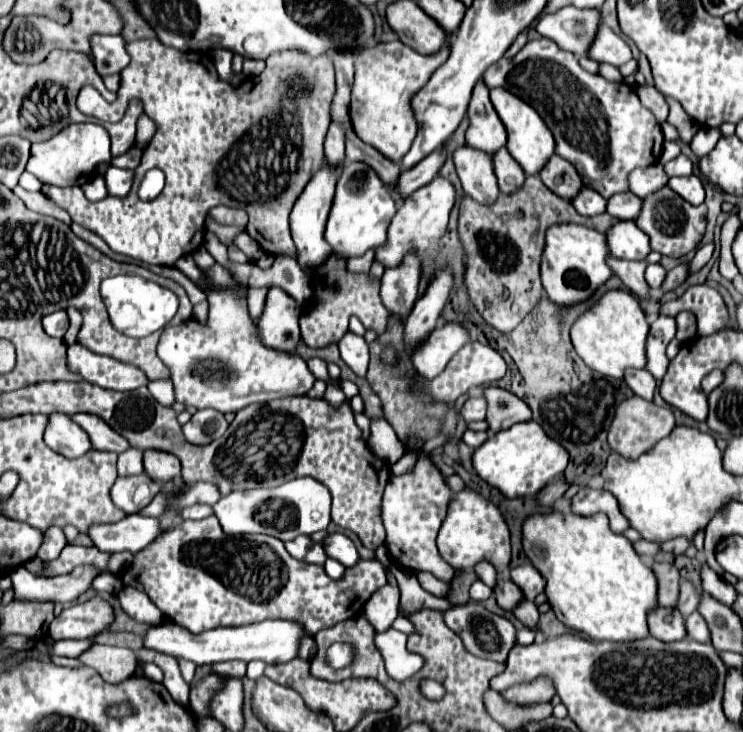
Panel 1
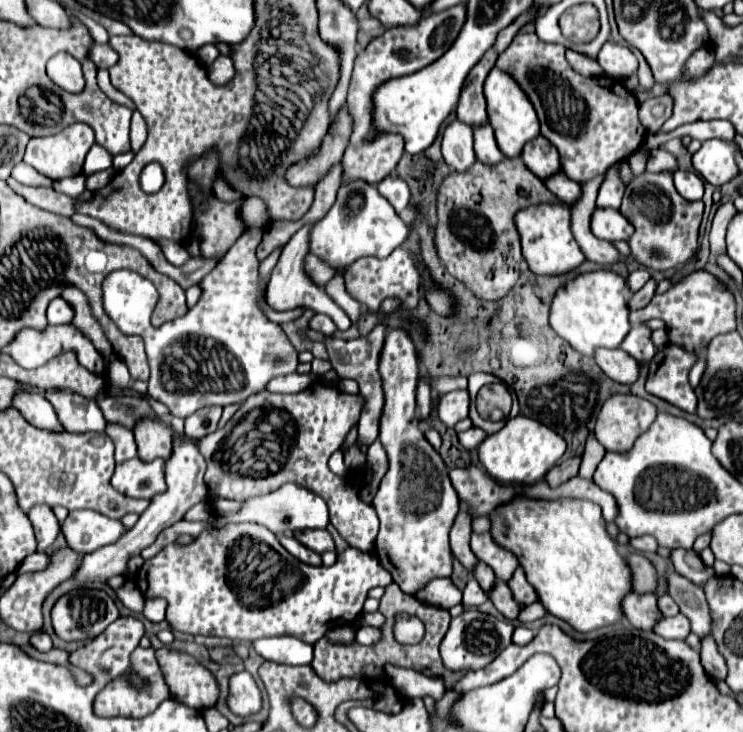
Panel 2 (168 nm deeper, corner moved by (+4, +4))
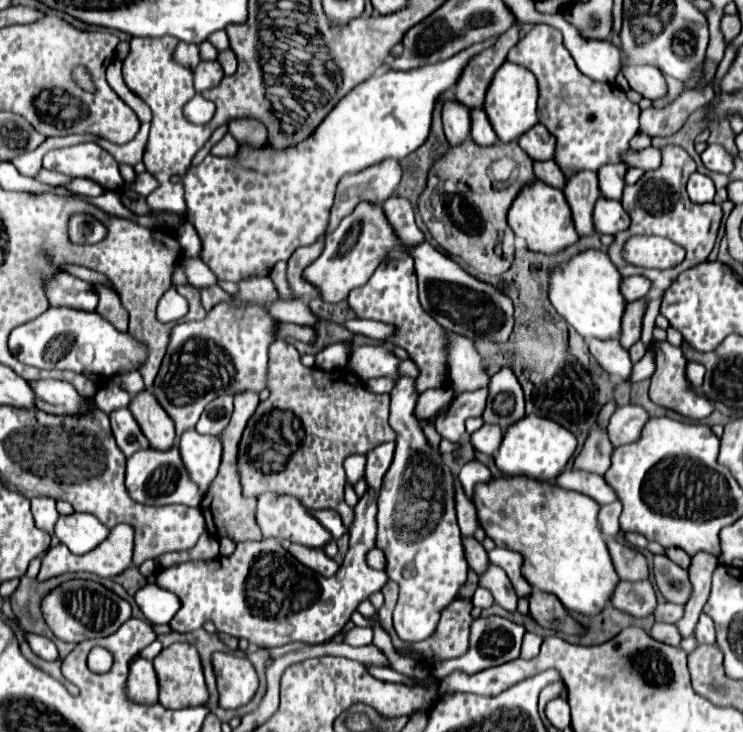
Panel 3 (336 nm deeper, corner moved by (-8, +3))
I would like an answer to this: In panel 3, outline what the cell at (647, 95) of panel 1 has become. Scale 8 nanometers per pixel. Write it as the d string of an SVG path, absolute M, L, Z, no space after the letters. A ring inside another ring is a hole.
M710 81L706 85L706 89L702 91L694 91L694 89L688 89L684 91L670 107L666 109L656 109L656 107L650 107L650 109L644 109L640 113L640 131L650 135L650 137L666 137L666 135L672 135L684 121L686 117L698 109L698 107L704 107L706 103L712 101L714 93L712 93L712 85L714 81Z

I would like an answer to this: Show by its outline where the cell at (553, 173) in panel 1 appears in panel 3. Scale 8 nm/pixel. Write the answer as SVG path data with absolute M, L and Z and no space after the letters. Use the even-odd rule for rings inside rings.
M536 123L532 129L528 129L528 133L524 133L524 137L520 137L518 143L536 161L546 161L546 159L554 157L556 139L540 123Z

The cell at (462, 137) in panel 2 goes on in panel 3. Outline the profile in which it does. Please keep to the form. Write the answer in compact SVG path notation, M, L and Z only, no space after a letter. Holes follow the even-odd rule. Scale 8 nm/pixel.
M444 101L442 105L442 125L450 145L458 145L470 135L470 113L460 105L460 101Z

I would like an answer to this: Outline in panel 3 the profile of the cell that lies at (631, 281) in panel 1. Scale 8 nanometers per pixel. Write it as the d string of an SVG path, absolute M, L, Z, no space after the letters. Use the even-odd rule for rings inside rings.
M580 171L576 173L576 177L566 177L562 193L572 209L572 221L578 235L594 233L592 209L594 209L596 199L600 197L596 173Z

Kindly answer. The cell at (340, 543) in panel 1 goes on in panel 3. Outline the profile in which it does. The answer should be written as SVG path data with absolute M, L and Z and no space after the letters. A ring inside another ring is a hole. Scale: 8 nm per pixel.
M262 493L258 497L258 507L256 507L256 521L262 529L264 537L276 537L278 541L288 539L298 545L308 545L308 547L324 547L332 535L312 517L312 513L296 501L296 497L286 497L280 493Z

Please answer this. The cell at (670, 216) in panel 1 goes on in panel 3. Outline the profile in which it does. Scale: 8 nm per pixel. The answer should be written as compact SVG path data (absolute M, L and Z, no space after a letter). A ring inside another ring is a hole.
M666 145L660 149L662 153L662 163L660 169L652 169L646 171L634 185L624 187L624 211L630 215L630 227L624 229L624 233L616 233L616 247L608 247L608 257L610 261L620 269L622 277L630 277L630 275L644 275L652 281L652 287L666 291L670 287L670 283L686 269L690 269L692 265L698 265L702 261L708 259L714 241L716 241L716 233L722 221L722 208L715 202L696 205L688 199L686 195L686 181L688 177L696 171L696 163L694 159L678 145ZM642 233L642 235L660 235L660 237L668 237L674 239L674 243L682 245L686 249L686 259L666 271L660 269L640 269L640 267L632 267L628 265L622 257L622 245L626 243L628 237Z

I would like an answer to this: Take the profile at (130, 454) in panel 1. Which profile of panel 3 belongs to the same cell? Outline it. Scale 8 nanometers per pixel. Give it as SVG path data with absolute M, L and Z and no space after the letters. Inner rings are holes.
M116 409L110 413L110 423L112 423L112 433L116 437L116 443L120 447L120 451L130 457L132 453L140 451L140 449L148 449L150 443L148 439L142 435L136 419L132 417L130 409Z

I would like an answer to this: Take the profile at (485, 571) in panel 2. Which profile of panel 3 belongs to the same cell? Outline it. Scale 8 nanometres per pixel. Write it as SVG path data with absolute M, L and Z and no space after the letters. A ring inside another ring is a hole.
M462 537L462 541L464 541L464 557L468 561L468 567L474 569L478 575L482 575L490 563L486 549L474 537Z

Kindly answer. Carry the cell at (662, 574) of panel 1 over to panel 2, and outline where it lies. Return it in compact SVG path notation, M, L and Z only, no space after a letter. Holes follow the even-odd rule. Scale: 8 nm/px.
M636 552L628 554L626 560L628 560L632 574L634 574L634 592L654 594L658 588L658 574L656 574L654 564L646 556L636 554Z

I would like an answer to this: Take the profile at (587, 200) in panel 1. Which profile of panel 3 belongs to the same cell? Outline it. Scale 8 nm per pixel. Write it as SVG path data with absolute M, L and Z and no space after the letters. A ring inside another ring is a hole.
M532 161L532 167L536 173L536 179L540 179L552 187L558 187L558 189L564 187L566 177L554 161Z

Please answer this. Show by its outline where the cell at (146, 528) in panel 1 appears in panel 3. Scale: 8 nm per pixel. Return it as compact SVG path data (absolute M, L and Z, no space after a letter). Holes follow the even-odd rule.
M72 513L60 517L54 525L54 537L64 543L72 553L84 555L100 545L108 537L110 529L100 525L100 521L90 513Z

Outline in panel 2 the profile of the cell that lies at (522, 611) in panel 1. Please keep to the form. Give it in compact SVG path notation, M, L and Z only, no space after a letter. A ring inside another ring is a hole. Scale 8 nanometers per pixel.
M498 580L496 586L494 586L492 592L490 592L490 598L492 598L496 610L498 610L500 614L504 614L508 620L516 620L516 618L518 618L522 606L516 604L516 600L514 600L510 588L506 586L506 582L500 582L500 580Z

